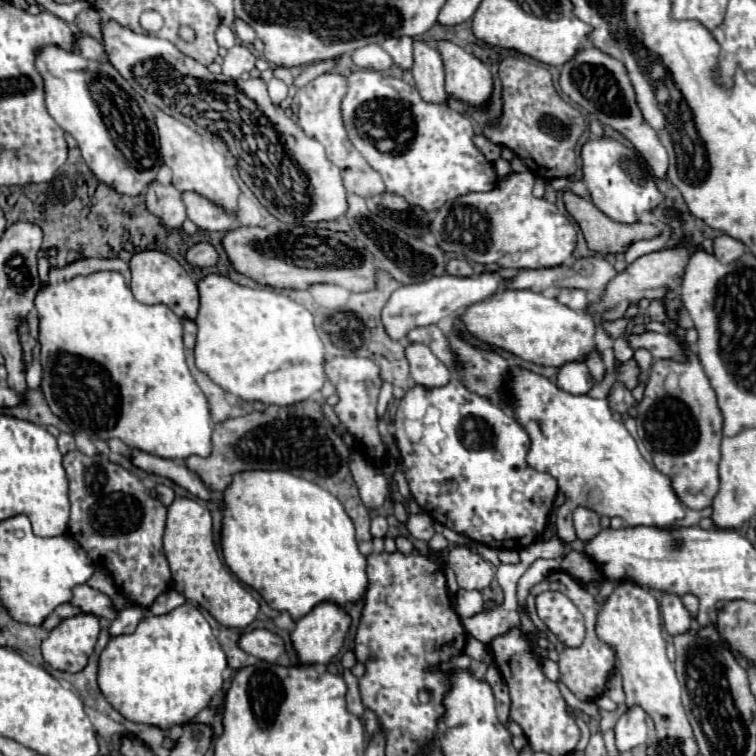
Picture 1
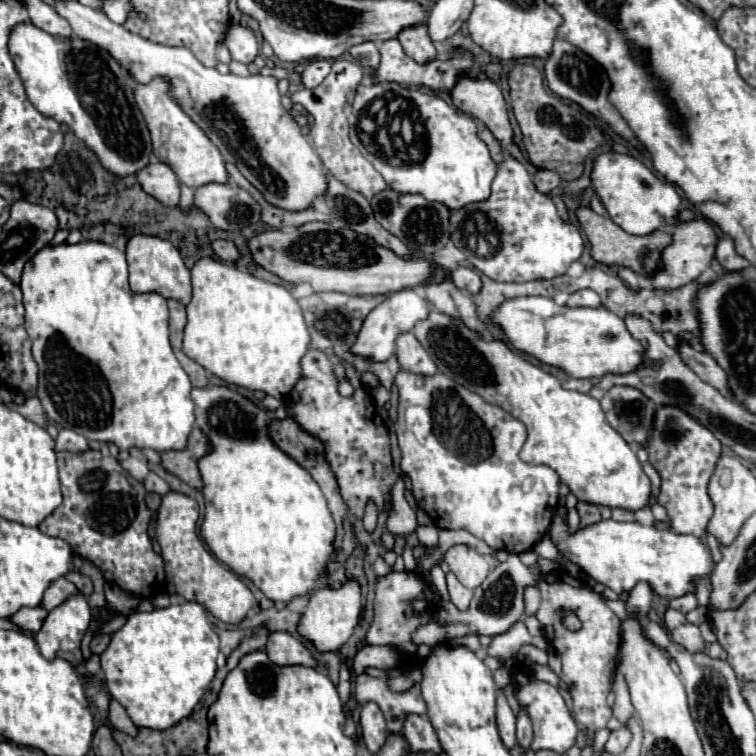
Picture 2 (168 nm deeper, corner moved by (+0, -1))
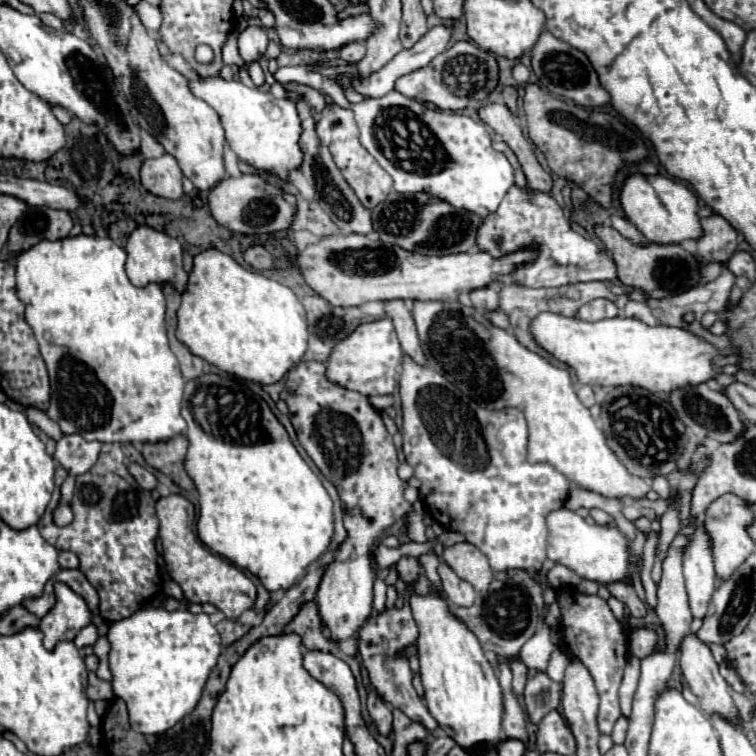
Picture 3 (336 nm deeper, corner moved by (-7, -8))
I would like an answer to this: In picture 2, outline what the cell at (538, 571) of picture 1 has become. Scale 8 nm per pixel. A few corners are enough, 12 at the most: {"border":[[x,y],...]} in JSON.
{"border":[[527,586],[525,616],[535,616],[541,602],[537,586]]}

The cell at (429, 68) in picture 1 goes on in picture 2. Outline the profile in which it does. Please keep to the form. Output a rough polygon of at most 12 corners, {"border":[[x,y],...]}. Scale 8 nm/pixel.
{"border":[[427,26],[407,28],[397,40],[417,64],[437,60]]}

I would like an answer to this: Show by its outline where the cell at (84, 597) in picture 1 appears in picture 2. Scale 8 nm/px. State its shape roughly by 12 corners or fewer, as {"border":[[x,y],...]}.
{"border":[[67,578],[57,580],[43,596],[43,608],[53,610],[77,596],[79,590]]}

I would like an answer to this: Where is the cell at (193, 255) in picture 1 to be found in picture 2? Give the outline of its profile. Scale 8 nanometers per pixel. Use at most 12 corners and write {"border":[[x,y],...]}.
{"border":[[215,240],[215,256],[223,262],[235,262],[239,250],[233,242]]}

